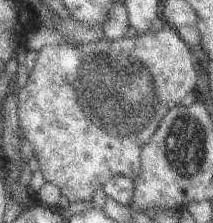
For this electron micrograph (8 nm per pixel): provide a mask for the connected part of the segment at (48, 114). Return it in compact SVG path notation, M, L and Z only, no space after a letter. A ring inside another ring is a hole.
M163 24L157 32L145 32L135 38L109 40L99 38L89 44L49 44L45 42L33 60L27 82L17 88L17 118L21 140L29 142L39 172L45 184L61 190L69 200L89 202L95 188L101 188L111 176L123 174L131 180L139 172L139 152L149 142L157 122L173 106L179 106L181 98L195 92L197 68L191 60L189 46L185 46L177 30Z

